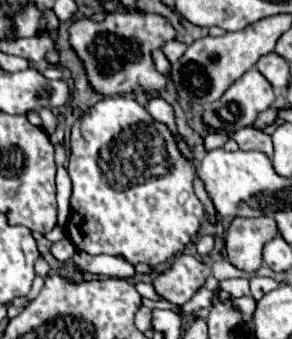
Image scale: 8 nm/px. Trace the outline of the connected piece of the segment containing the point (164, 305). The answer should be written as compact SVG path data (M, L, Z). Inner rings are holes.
M142 298L142 305L149 307L151 309L153 308L160 308L160 309L166 309L166 310L172 310L173 312L176 312L180 316L184 316L179 309L179 306L172 304L171 302L167 300L160 300L160 301L152 301L147 298Z

